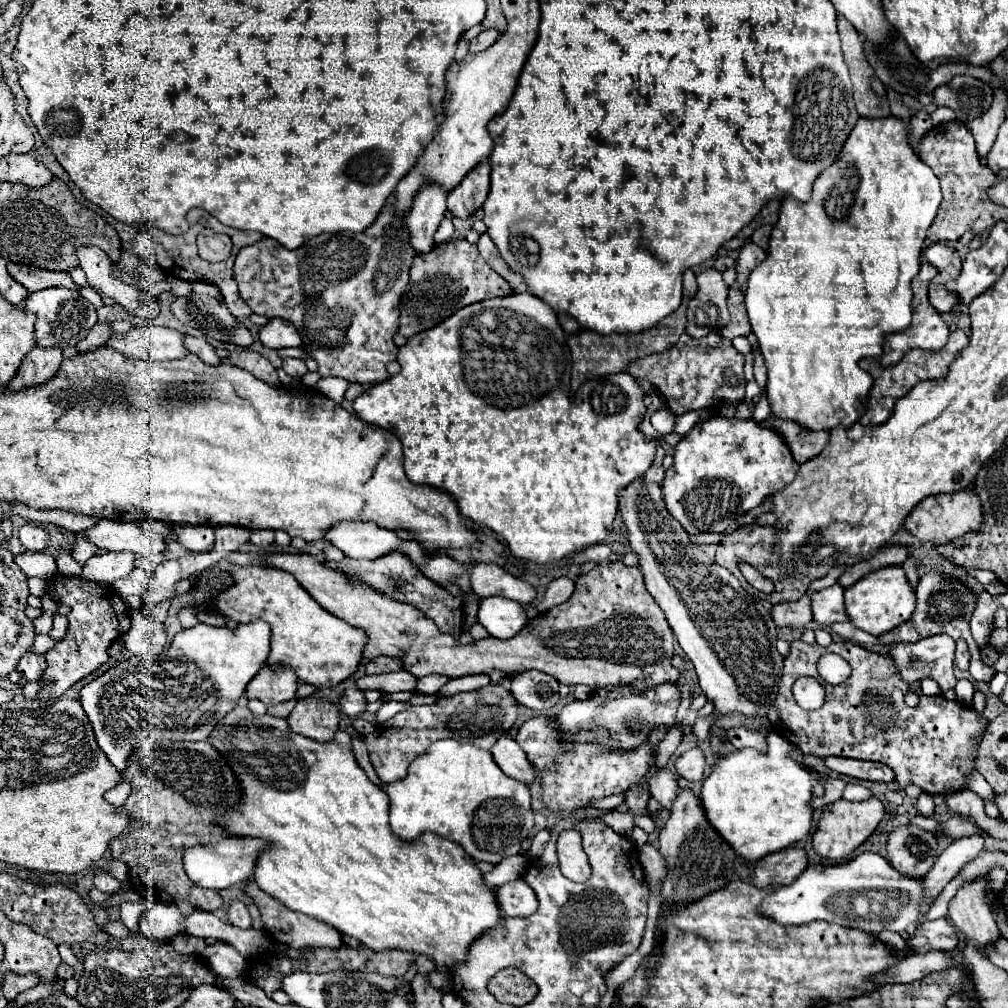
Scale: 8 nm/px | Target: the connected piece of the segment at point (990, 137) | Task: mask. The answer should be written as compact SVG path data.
M1001 86L995 90L993 96L993 106L979 118L975 118L973 122L969 122L969 132L975 138L977 144L977 152L981 158L987 156L987 152L991 150L991 146L995 144L997 138L997 130L999 126L1005 122L1007 118L1007 90Z

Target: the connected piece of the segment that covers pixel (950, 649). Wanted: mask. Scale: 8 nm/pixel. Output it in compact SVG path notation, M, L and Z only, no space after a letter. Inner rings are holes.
M947 634L923 638L913 644L895 644L889 654L905 682L933 678L943 692L955 688L955 640Z

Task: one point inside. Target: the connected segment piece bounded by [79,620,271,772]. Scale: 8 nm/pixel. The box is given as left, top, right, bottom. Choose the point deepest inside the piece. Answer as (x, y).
(181, 696)

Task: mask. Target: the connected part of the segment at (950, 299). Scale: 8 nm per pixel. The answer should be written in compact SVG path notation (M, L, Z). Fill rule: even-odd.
M929 288L929 302L935 306L937 312L949 312L955 304L959 304L959 298L955 292L949 292L947 288Z

